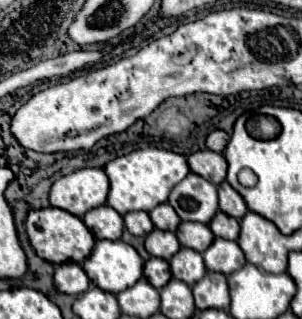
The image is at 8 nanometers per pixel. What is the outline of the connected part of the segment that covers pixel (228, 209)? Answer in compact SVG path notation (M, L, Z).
M222 182L218 186L218 196L220 196L220 210L226 212L228 216L234 216L236 220L240 220L248 212L248 206L242 200L242 196L228 182Z

